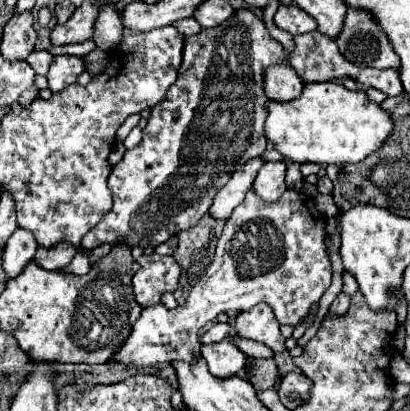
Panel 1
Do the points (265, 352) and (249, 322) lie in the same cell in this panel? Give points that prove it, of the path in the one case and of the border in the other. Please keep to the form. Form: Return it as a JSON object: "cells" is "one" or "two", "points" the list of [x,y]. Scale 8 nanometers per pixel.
{"cells":"two","points":[[233,333],[237,333],[245,339],[265,344],[275,353]]}

